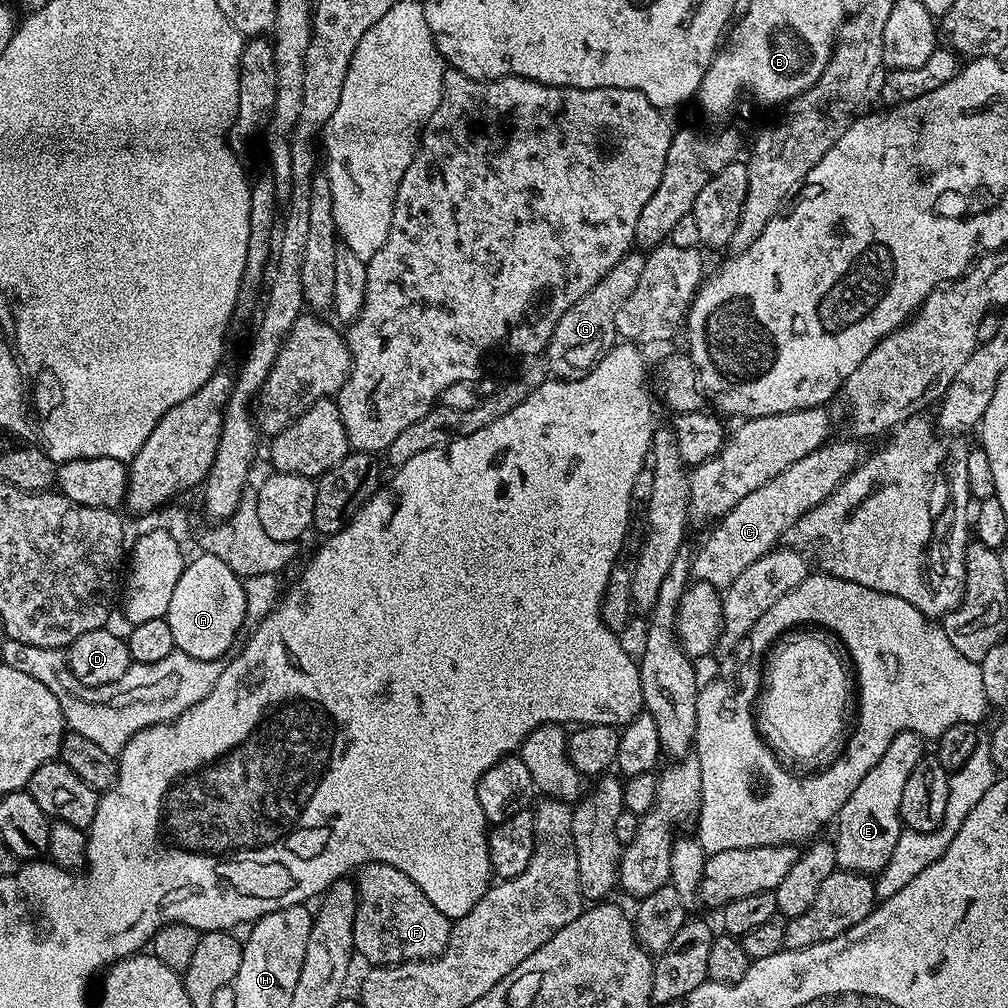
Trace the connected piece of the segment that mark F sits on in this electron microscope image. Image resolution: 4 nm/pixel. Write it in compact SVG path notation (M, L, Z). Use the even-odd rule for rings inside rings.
M366 864L355 873L356 913L354 914L354 949L360 952L372 966L405 964L407 960L432 960L446 950L452 933L453 921L402 870L394 870L389 864Z

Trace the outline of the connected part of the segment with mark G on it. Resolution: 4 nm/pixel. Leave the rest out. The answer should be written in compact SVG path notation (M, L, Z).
M633 250L617 262L611 270L598 281L562 318L558 318L558 326L554 326L554 334L546 349L548 371L553 377L562 380L576 380L584 376L605 354L616 347L616 319L618 310L622 310L622 302L630 298L634 286L638 286L638 278L642 278L642 269L646 267L646 255L643 251Z

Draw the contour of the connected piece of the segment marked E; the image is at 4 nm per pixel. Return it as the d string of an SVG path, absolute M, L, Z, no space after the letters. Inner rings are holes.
M897 732L895 738L888 742L886 754L878 758L878 762L854 786L854 794L846 798L834 821L836 836L836 866L846 872L862 872L878 874L890 862L890 854L894 854L894 846L902 831L900 819L900 803L902 789L906 786L906 778L910 778L910 770L925 759L925 737L916 732Z

